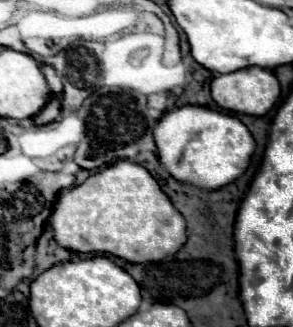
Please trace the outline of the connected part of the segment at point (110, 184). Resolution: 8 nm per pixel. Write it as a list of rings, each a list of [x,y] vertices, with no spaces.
[[[117,161],[91,175],[83,185],[61,191],[51,215],[55,241],[77,253],[109,253],[129,263],[161,261],[177,253],[185,241],[185,219],[161,191],[155,177],[141,165]]]

